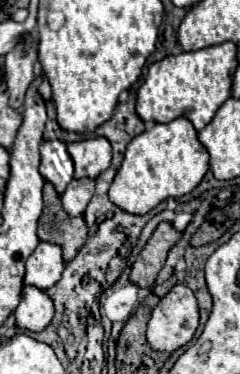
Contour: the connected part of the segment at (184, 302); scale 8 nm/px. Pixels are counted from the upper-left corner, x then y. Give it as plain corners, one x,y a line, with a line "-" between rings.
176,284
154,308
146,338
154,350
174,352
194,338
198,328
198,302
194,292

